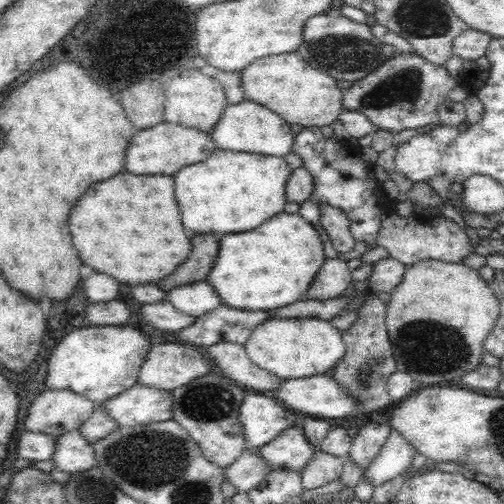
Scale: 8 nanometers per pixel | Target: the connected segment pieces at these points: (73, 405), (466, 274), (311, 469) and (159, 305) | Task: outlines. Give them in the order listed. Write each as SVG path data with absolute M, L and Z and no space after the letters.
M68 390L38 394L24 417L24 430L60 436L77 430L90 418L97 404Z
M420 260L408 265L402 280L393 288L387 303L385 323L391 340L397 370L408 373L416 382L440 384L450 380L460 380L468 371L479 367L484 339L495 325L499 315L499 302L488 283L464 264L441 262L440 260Z
M318 450L301 470L301 483L304 489L318 488L328 484L342 474L344 459Z
M160 301L152 304L141 304L140 314L146 322L158 330L178 332L185 326L190 326L197 317L188 316L172 306L170 301Z

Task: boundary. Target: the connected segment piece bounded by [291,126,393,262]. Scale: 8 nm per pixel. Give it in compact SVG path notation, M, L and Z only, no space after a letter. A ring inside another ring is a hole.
M308 126L294 135L291 152L302 159L303 166L314 177L314 192L300 204L298 213L317 230L326 257L348 262L351 259L360 259L368 250L376 248L378 246L376 237L380 230L382 216L386 214L393 200L387 196L382 184L375 179L373 166L361 158L359 147L349 143L347 139L326 138L321 128ZM323 205L342 209L349 217L350 247L346 252L338 252L334 249L333 242L322 226L320 217Z

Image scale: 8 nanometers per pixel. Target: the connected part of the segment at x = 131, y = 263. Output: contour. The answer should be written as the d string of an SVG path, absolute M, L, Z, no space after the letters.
M120 171L120 174L92 184L84 192L84 196L76 202L68 216L68 228L72 234L72 242L78 250L78 256L84 264L92 266L96 272L104 272L114 276L120 282L137 285L154 283L169 275L180 260L186 260L186 254L192 250L190 232L184 232L178 204L176 204L176 191L174 191L173 176L134 175Z

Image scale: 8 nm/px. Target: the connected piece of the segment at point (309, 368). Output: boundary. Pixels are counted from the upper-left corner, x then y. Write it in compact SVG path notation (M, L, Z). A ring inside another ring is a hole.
M274 318L265 320L252 329L245 340L248 358L258 367L281 379L299 379L320 375L344 356L346 347L340 329L331 321L308 318Z

